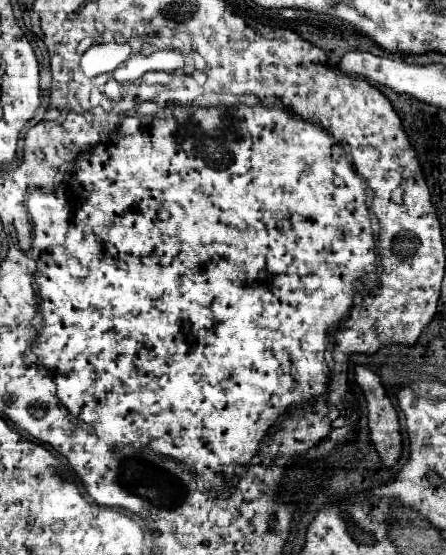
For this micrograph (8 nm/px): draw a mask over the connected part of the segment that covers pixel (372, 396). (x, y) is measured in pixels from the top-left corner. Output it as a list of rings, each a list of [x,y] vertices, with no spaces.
[[[363,365],[355,367],[355,383],[361,387],[369,411],[369,435],[387,467],[401,455],[401,433],[397,411],[393,409],[379,377]]]

